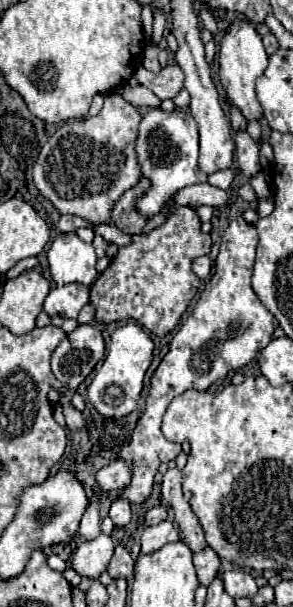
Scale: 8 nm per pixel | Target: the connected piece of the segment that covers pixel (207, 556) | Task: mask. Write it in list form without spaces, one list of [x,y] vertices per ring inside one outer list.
[[[204,547],[202,551],[194,553],[194,567],[198,573],[198,581],[202,585],[210,585],[210,581],[218,575],[220,557],[210,547]]]

